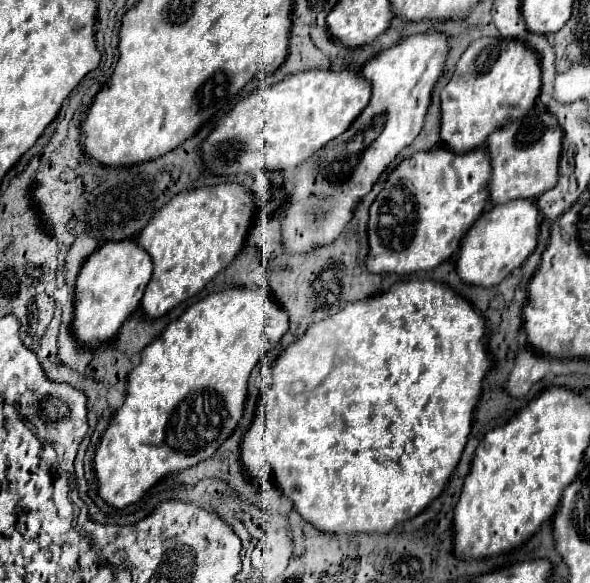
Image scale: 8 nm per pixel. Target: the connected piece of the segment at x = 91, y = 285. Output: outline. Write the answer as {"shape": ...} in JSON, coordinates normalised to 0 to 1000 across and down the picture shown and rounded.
{"shape":[[[227,410],[183,413],[163,427],[163,434],[142,448],[129,482],[122,564],[132,585],[156,595],[190,585],[214,544],[237,523],[254,472],[258,444]]]}

